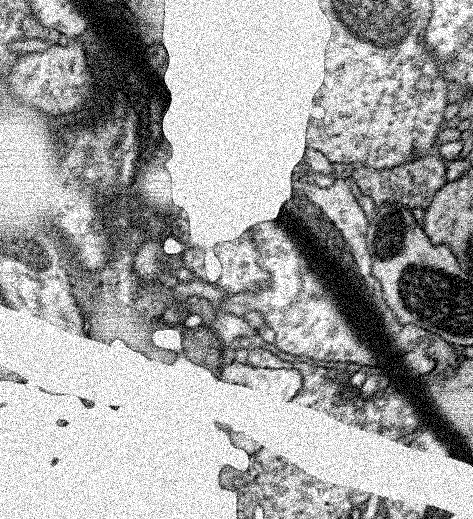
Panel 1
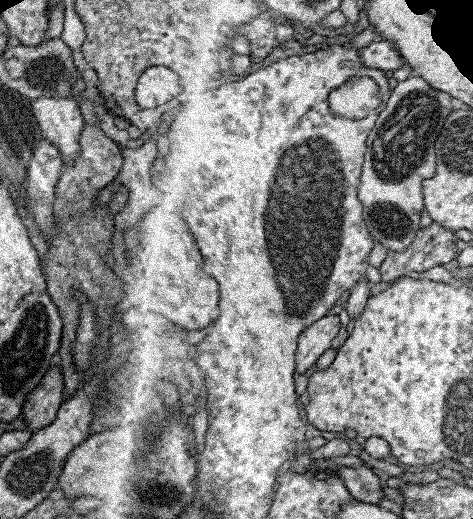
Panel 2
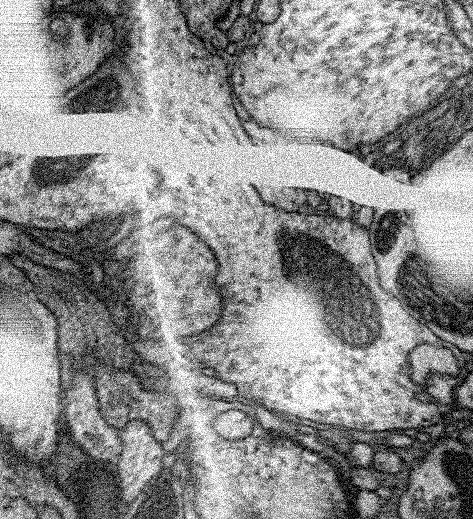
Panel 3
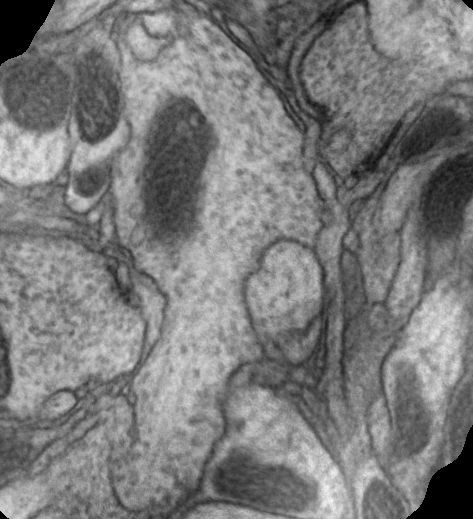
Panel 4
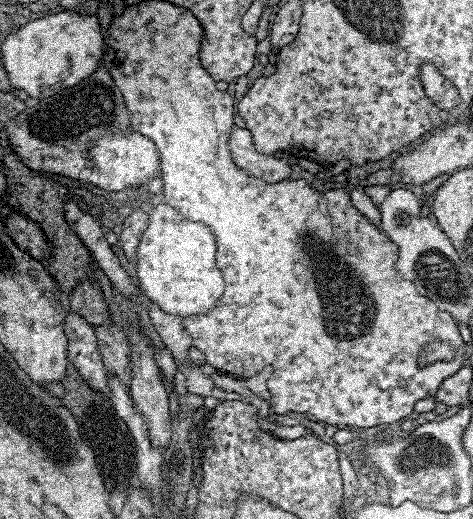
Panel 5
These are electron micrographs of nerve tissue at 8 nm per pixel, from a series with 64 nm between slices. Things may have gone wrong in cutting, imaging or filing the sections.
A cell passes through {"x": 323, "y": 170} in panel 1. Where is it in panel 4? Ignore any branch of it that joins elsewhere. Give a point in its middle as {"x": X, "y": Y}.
{"x": 107, "y": 232}

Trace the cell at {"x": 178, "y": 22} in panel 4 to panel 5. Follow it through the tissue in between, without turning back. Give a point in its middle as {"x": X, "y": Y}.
{"x": 344, "y": 332}

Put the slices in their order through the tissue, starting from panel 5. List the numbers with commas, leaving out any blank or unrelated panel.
5, 4, 3, 2, 1

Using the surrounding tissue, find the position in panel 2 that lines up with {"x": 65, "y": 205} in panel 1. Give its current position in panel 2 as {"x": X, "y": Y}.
{"x": 84, "y": 353}

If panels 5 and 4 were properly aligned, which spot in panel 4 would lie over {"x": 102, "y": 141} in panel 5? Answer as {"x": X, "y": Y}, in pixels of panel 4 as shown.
{"x": 267, "y": 444}

